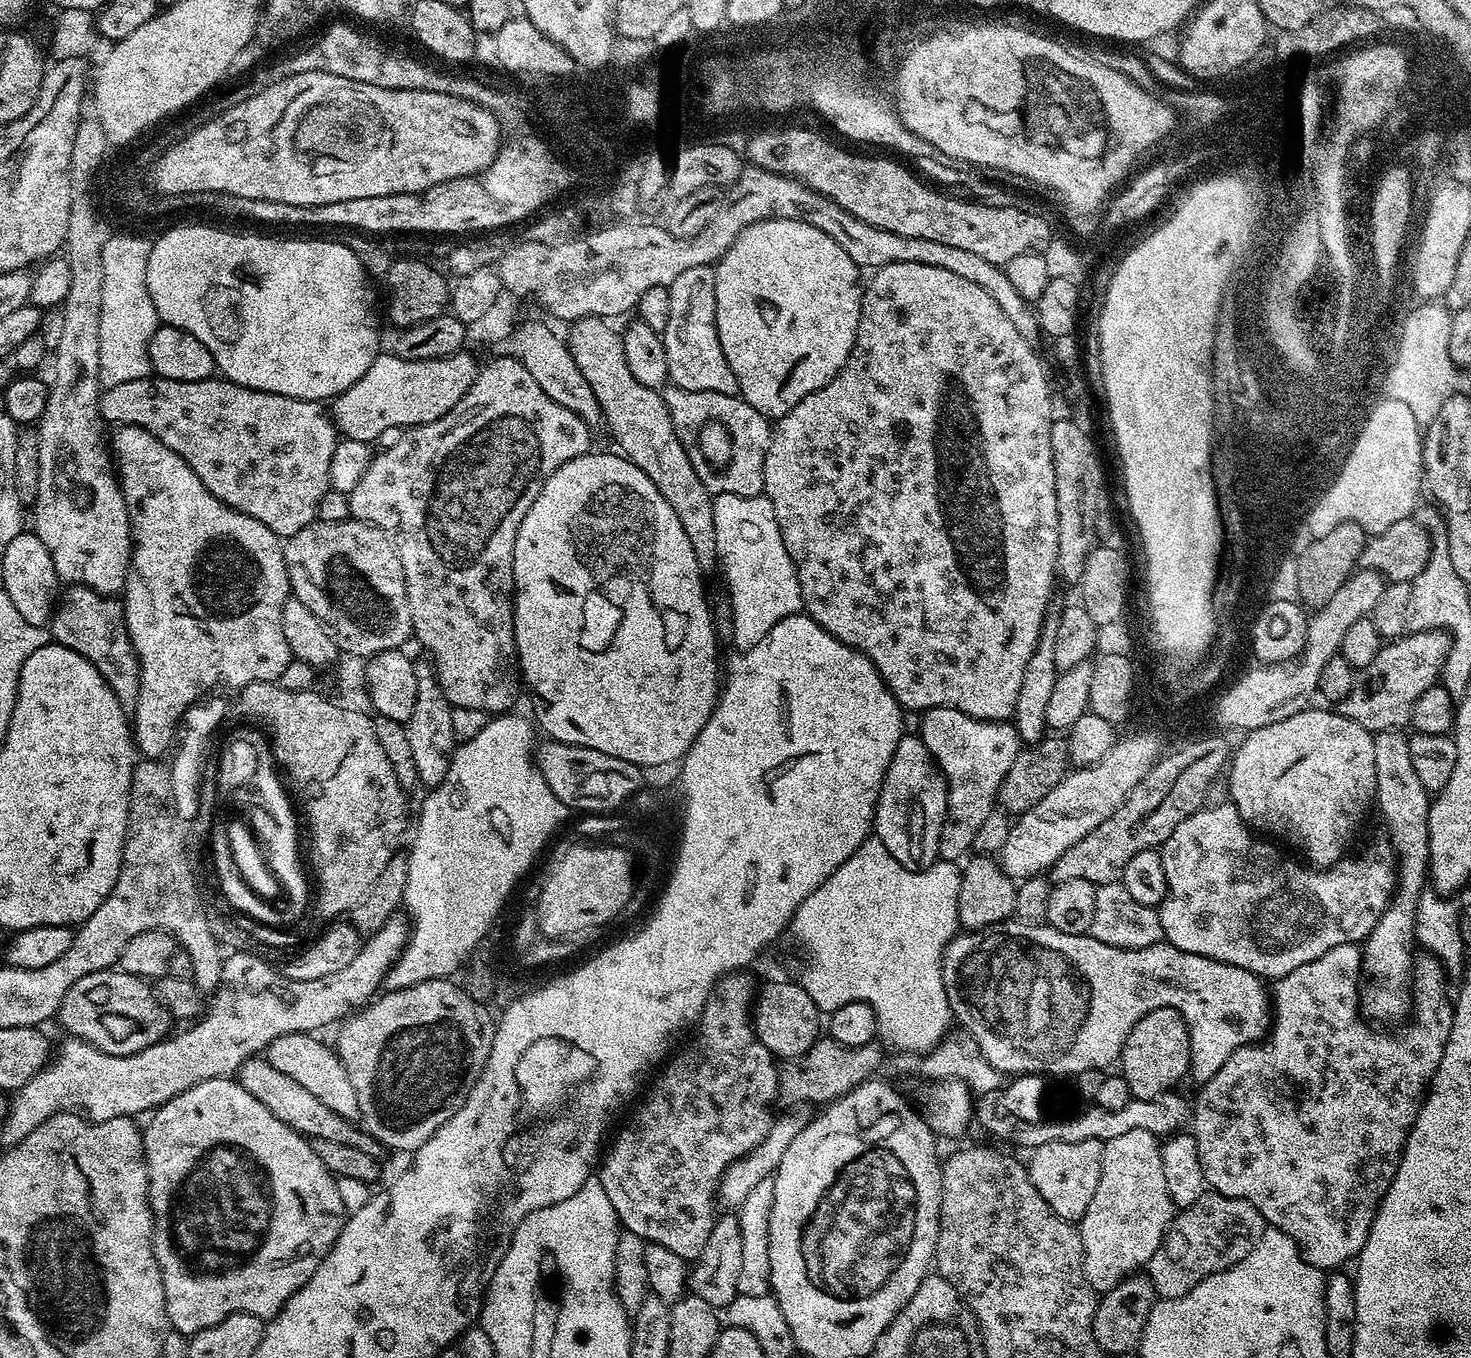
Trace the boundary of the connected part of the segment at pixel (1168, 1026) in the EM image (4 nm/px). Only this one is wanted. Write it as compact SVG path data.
M1159 1008L1146 1014L1146 1018L1138 1021L1134 1030L1130 1030L1124 1049L1120 1052L1118 1068L1135 1099L1149 1100L1175 1089L1176 1083L1190 1072L1188 1028L1180 1014L1172 1008Z

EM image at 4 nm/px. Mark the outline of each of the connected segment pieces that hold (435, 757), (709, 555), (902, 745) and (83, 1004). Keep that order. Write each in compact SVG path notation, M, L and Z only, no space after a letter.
M428 658L417 659L414 663L414 678L418 686L418 694L414 694L414 710L410 713L410 718L404 724L406 738L410 742L410 751L414 754L414 766L416 767L416 779L421 785L425 784L425 789L436 788L446 778L446 770L452 761L452 753L458 747L458 741L454 734L454 718L452 717L452 703L446 698L442 686L436 677L436 670L432 667L432 661Z
M587 316L571 325L572 333L569 336L567 334L566 343L572 349L574 362L578 364L578 369L582 370L582 377L590 382L591 389L597 395L598 404L603 412L603 423L609 426L616 438L615 447L633 464L637 464L650 478L650 482L658 486L662 498L670 502L674 514L678 514L678 522L682 522L682 530L686 530L686 538L690 538L690 546L694 546L694 558L698 558L698 566L702 570L716 568L718 557L714 538L713 493L709 492L708 487L702 482L700 473L696 471L688 456L688 451L682 446L663 395L657 389L642 386L642 382L638 382L634 374L630 374L630 365L626 363L626 350L622 350L622 335L608 324L611 323L603 316Z
M919 735L901 736L886 774L882 778L880 793L876 799L874 836L890 850L890 854L906 870L921 872L936 863L940 851L938 838L942 834L942 822L948 809L948 784L936 759L926 750Z
M123 970L95 972L78 978L60 1003L59 1020L69 1037L85 1040L98 1050L115 1056L138 1054L165 1039L170 1032L168 1010L160 1004L153 985Z

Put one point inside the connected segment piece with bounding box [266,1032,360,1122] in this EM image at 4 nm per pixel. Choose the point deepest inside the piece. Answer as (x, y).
(302, 1056)

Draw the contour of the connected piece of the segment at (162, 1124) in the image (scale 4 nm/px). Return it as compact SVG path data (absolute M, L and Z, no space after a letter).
M219 1076L213 1080L202 1082L198 1086L194 1086L190 1090L186 1090L182 1094L178 1094L174 1098L170 1098L162 1107L155 1109L151 1113L148 1128L143 1129L144 1133L144 1156L148 1160L148 1197L152 1203L152 1217L156 1223L156 1234L154 1243L156 1245L156 1261L160 1267L162 1274L162 1282L164 1283L164 1293L166 1294L166 1310L168 1311L168 1323L177 1332L181 1332L183 1336L189 1338L196 1335L197 1332L206 1330L210 1326L214 1326L218 1322L222 1322L222 1318L226 1318L235 1312L245 1312L246 1314L254 1314L261 1318L271 1318L277 1316L282 1310L282 1306L286 1301L295 1294L299 1288L306 1286L306 1282L314 1274L314 1270L318 1270L318 1266L324 1261L324 1255L334 1246L334 1242L338 1238L338 1234L342 1230L346 1219L346 1213L342 1206L342 1198L338 1195L337 1178L332 1175L330 1170L322 1164L321 1159L311 1150L311 1143L300 1133L294 1131L290 1126L286 1126L286 1122L278 1122L278 1118L274 1118L274 1114L270 1114L270 1110L266 1110L266 1106L262 1106L262 1102L258 1102L258 1098L254 1098L254 1094L250 1094L240 1085L239 1079L225 1078Z

